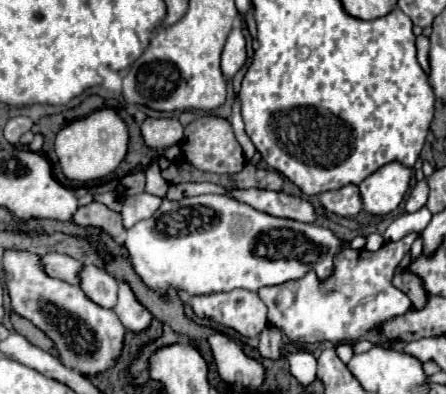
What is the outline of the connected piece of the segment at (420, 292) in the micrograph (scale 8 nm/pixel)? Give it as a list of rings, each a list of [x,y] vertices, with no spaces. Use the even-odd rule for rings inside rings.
[[[402,271],[402,273],[394,275],[392,283],[394,283],[394,287],[398,287],[400,291],[404,291],[410,297],[410,301],[416,309],[422,309],[426,305],[428,291],[426,291],[426,287],[418,275],[414,275],[410,271]]]

